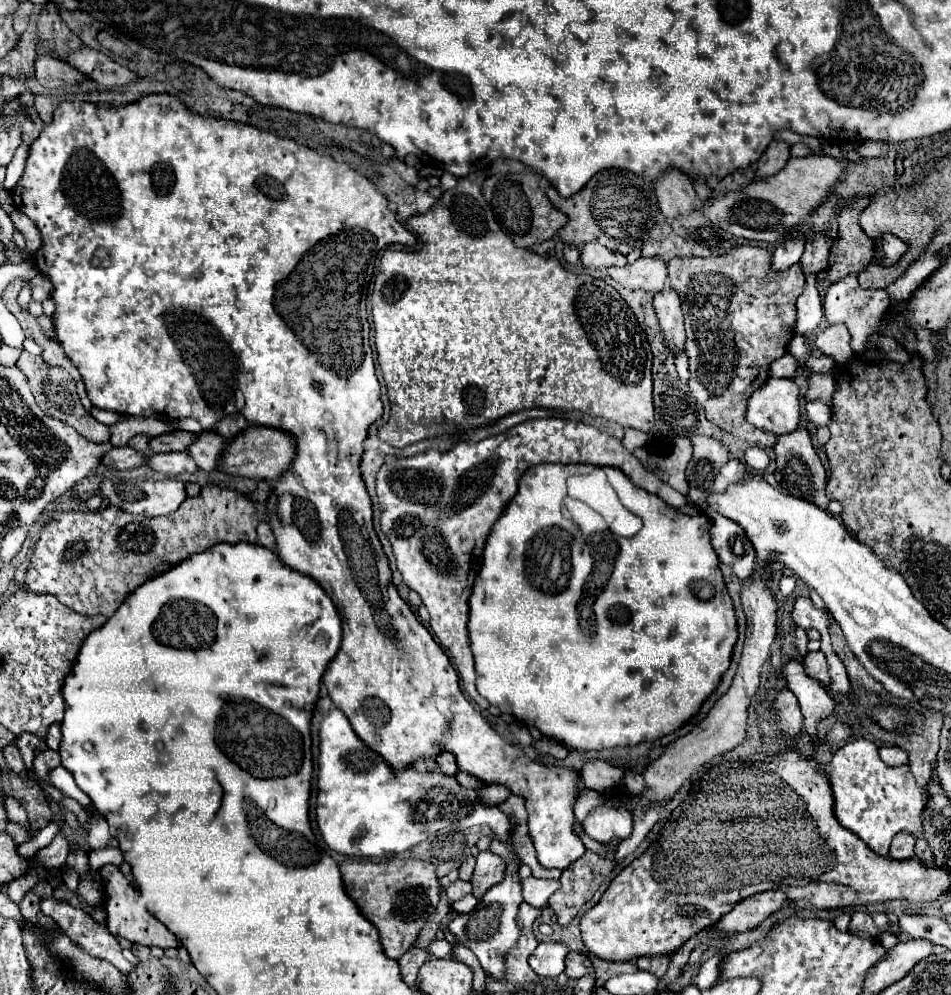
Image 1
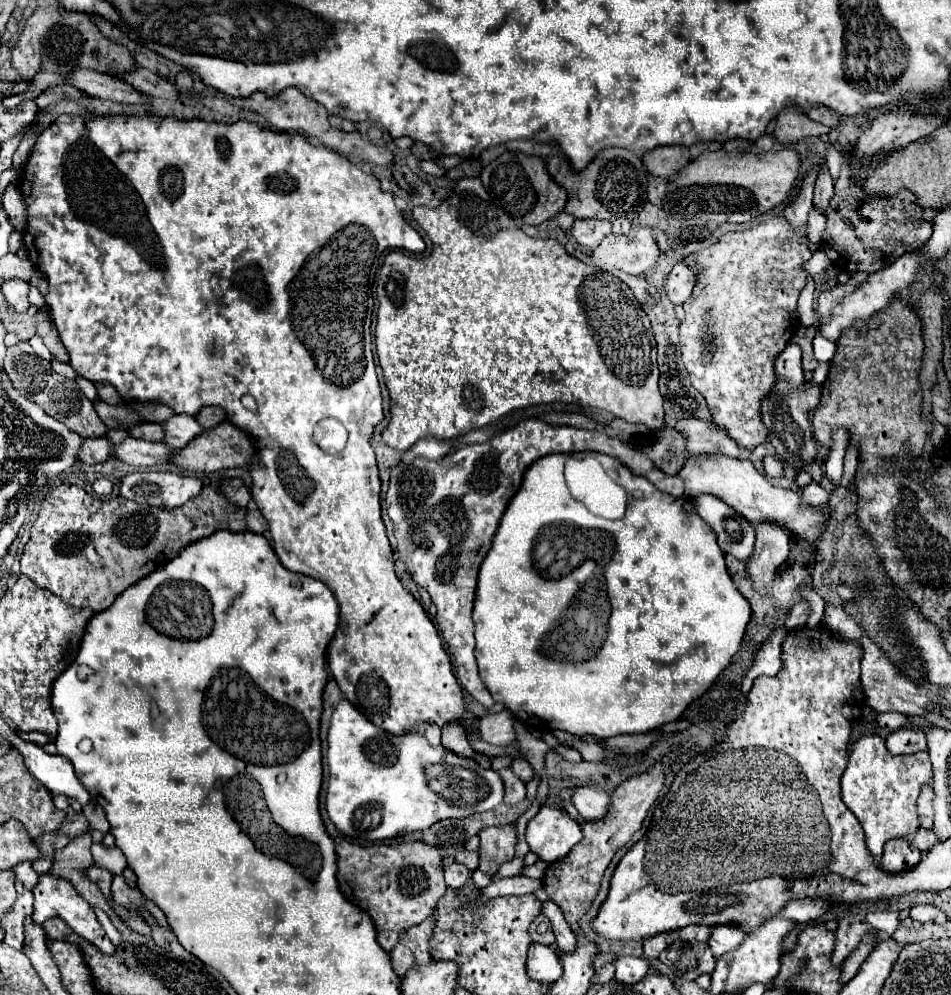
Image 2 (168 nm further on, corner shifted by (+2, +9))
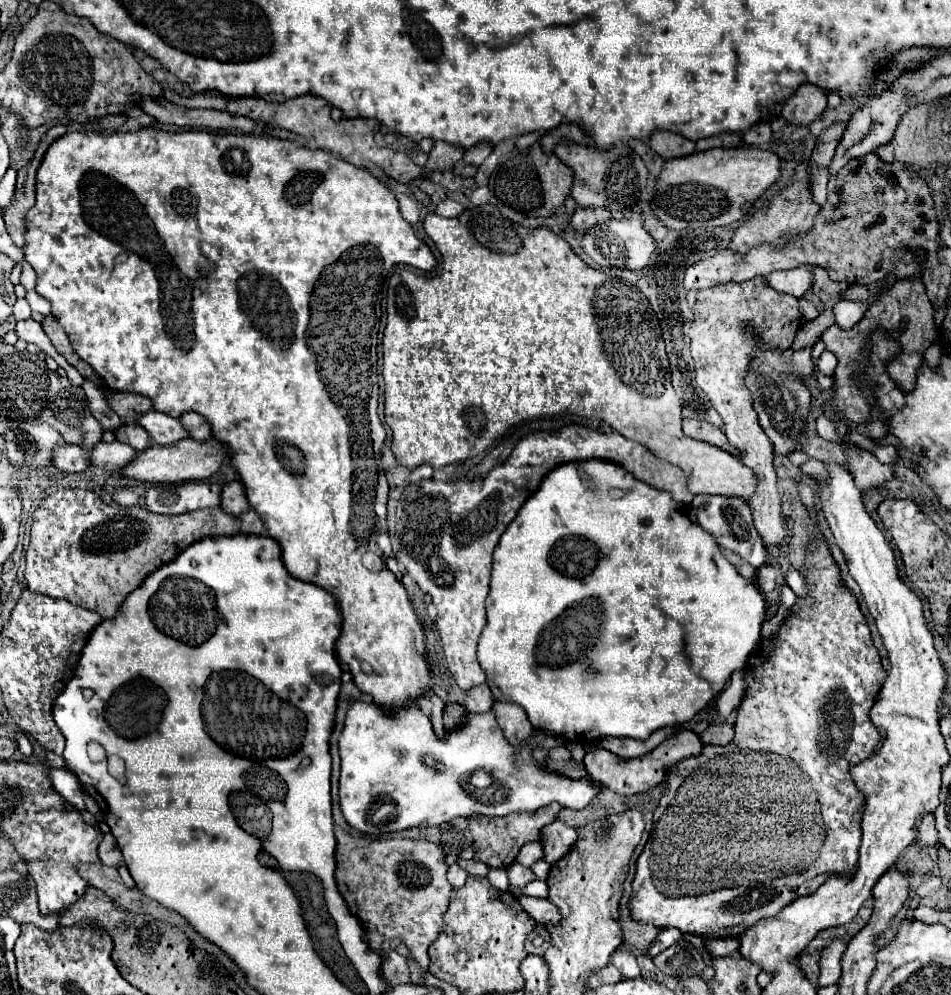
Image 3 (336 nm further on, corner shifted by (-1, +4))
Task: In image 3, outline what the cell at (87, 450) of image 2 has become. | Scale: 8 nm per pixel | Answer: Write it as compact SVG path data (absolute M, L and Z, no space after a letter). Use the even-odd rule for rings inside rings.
M65 444L63 448L55 450L55 466L63 472L83 472L91 466L89 454L85 448L75 444Z

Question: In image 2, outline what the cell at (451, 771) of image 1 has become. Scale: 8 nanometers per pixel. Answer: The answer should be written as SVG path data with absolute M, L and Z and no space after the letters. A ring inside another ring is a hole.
M448 723L448 725L442 727L442 745L448 747L450 751L458 753L458 755L473 758L485 769L491 768L491 759L482 753L474 751L474 749L468 745L466 727L464 727L462 723Z

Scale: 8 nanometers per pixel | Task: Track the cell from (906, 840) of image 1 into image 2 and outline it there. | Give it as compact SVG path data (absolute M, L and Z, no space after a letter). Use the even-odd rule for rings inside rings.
M892 839L884 845L880 869L886 873L902 873L912 869L920 861L922 853L906 839Z

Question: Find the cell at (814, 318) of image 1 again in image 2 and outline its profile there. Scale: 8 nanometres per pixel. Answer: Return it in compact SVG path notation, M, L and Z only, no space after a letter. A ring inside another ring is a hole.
M812 207L810 213L808 213L808 239L810 239L810 249L812 251L818 249L824 225L826 225L826 215L818 207Z

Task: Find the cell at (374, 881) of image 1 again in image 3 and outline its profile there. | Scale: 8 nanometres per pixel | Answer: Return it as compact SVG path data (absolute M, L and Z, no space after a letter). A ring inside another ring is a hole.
M339 826L335 828L335 838L335 880L349 910L363 922L369 946L381 954L385 940L401 938L407 944L411 956L423 968L427 968L427 948L443 928L443 914L447 912L453 890L447 882L443 850L427 840L365 840L347 834Z

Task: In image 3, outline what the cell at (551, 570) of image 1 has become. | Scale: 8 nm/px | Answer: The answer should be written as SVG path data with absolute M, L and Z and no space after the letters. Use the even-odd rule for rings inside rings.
M591 460L579 464L567 462L561 464L559 468L553 468L553 472L549 472L543 478L543 482L539 484L539 492L535 492L535 496L525 500L525 504L519 508L515 520L503 532L493 552L491 588L485 604L487 604L487 624L483 628L483 638L479 640L477 658L483 672L487 674L487 684L493 692L493 698L519 704L527 712L527 718L535 730L543 732L547 730L549 734L563 736L571 742L579 740L591 742L595 738L605 738L605 736L647 740L651 732L659 728L689 722L697 712L709 706L709 702L723 690L723 686L727 684L729 676L735 670L745 668L747 658L761 640L761 624L765 620L765 600L761 592L757 590L755 584L747 582L743 576L737 574L737 570L723 556L715 538L695 522L691 508L675 502L669 492L651 488L649 484L631 476L619 464L607 460ZM579 466L589 470L589 474L595 474L601 494L589 494L583 488L577 474ZM593 560L597 562L593 564ZM575 604L583 604L579 608L591 608L591 614L589 610L585 612L579 610L579 614L573 614L571 608ZM593 634L597 634L595 640L591 638ZM575 638L585 638L585 640L575 640Z

